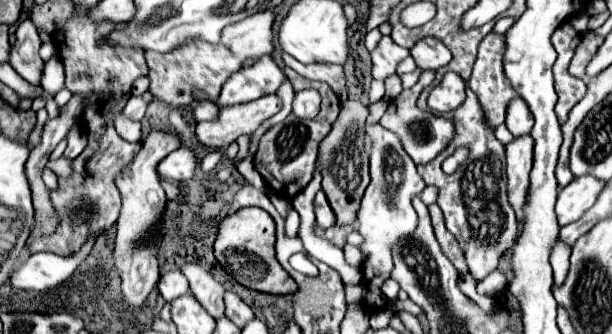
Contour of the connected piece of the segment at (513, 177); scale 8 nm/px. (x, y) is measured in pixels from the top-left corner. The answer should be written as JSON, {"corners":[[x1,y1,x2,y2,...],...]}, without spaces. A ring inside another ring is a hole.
{"corners":[[529,135,507,145,507,197,519,219,523,221,523,207,529,191,529,173,533,165,533,139]]}

